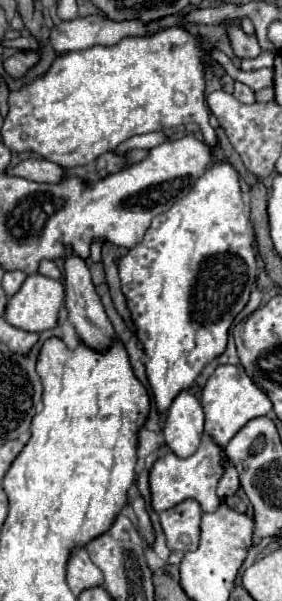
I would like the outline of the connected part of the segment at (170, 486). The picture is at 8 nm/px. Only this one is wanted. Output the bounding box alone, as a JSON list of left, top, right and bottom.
[148,435,224,513]

